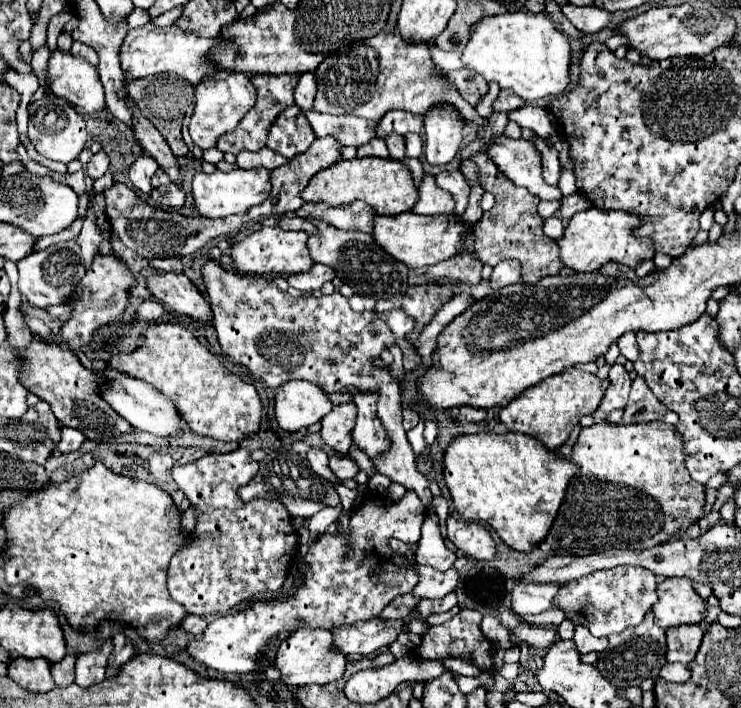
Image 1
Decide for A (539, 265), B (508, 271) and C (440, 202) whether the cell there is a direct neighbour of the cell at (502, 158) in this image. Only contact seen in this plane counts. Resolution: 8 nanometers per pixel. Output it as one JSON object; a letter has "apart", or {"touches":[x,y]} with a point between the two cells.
{"A":{"touches":[510,179]},"B":"apart","C":"apart"}

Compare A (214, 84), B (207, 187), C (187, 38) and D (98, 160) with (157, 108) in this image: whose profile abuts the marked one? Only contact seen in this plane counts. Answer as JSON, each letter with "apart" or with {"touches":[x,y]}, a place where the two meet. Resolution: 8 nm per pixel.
{"A":{"touches":[193,94]},"B":"apart","C":{"touches":[164,73]},"D":"apart"}

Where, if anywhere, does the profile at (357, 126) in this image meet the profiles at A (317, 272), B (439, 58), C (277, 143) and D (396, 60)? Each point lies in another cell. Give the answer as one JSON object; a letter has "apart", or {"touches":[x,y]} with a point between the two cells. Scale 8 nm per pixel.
{"A":"apart","B":"apart","C":{"touches":[310,124]},"D":{"touches":[345,114]}}

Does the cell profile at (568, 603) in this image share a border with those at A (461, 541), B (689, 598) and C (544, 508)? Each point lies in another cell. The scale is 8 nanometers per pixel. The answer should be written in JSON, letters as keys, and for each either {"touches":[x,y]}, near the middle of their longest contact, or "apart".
{"A":"apart","B":{"touches":[657,597]},"C":"apart"}

